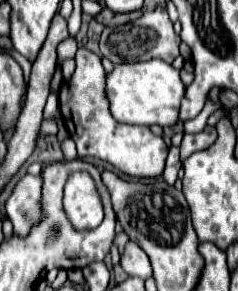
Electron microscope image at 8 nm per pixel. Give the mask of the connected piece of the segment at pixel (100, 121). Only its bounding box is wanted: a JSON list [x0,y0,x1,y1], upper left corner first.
[60,47,168,177]

